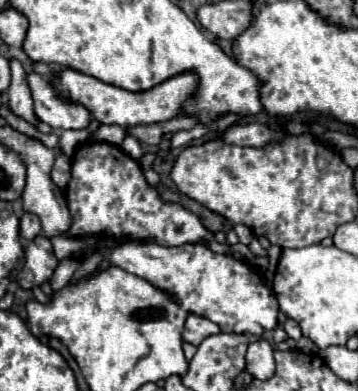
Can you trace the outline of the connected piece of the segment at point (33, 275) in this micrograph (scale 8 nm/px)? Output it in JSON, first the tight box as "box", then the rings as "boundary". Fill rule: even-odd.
{"box":[17,235,57,289],"boundary":[[[37,235],[29,245],[25,247],[25,267],[17,275],[17,281],[23,289],[31,289],[35,285],[41,285],[51,279],[55,267],[57,267],[57,257],[53,253],[53,245],[47,237]]]}

